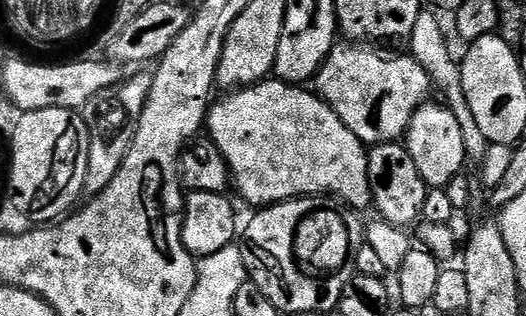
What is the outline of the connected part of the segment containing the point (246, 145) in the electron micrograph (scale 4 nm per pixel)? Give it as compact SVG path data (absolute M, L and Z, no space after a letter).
M269 77L253 87L241 87L225 94L220 97L224 99L211 104L206 131L228 162L234 191L236 187L237 193L252 209L263 209L274 203L301 197L335 197L353 209L369 206L372 203L372 190L368 180L368 151L365 144L350 133L348 126L328 108L319 94L304 90L308 89Z

